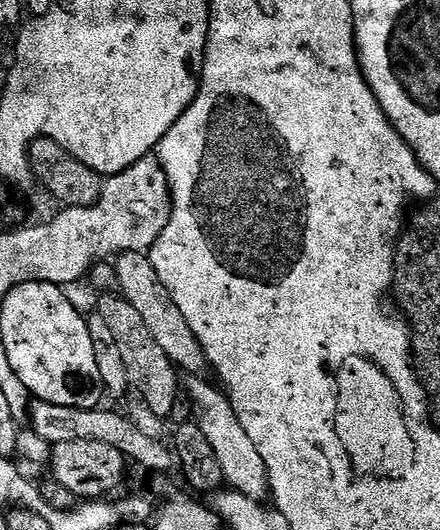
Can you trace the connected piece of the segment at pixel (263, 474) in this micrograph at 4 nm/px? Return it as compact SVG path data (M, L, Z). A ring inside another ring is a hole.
M204 377L189 378L192 379L189 383L187 380L186 395L188 391L189 397L192 398L192 411L196 414L194 422L202 429L207 441L210 441L210 446L218 457L218 465L222 465L225 484L231 490L245 494L246 497L259 501L267 500L270 495L268 470L258 449L254 449L254 441L250 441L246 429L242 429L232 408L231 399L215 382L207 383L206 380L200 378Z

